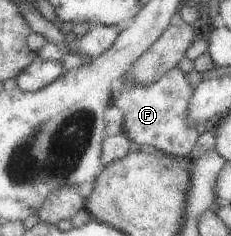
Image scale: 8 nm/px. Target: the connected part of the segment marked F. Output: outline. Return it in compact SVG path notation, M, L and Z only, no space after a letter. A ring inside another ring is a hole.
M175 66L147 85L137 83L130 72L131 68L123 74L121 90L115 95L111 94L108 103L123 111L123 134L135 148L158 151L175 159L193 155L197 151L196 141L200 135L188 122L194 89L189 84L187 72Z

